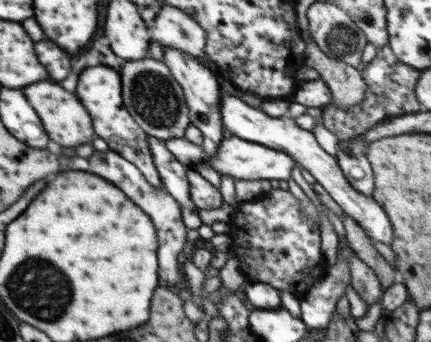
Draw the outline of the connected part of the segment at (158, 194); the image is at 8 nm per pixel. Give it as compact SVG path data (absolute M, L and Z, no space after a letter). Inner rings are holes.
M96 150L92 154L92 166L88 168L88 172L96 174L96 176L102 176L108 182L112 182L114 186L118 186L136 206L140 206L152 218L154 228L158 232L158 266L160 266L158 274L160 274L160 280L168 282L170 288L174 284L178 284L180 262L177 261L177 256L184 250L186 232L189 230L181 216L181 204L176 202L166 189L154 188L135 164L120 156L120 154L116 154L116 152L98 152Z

